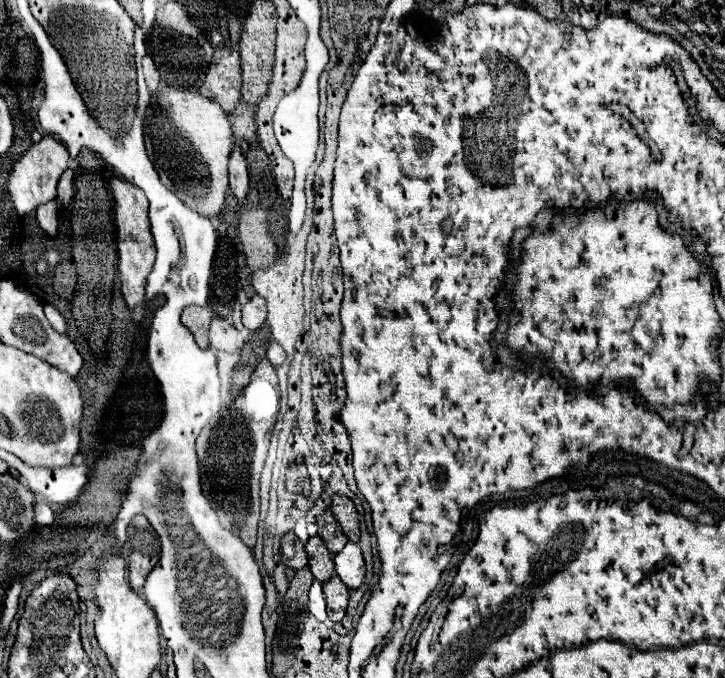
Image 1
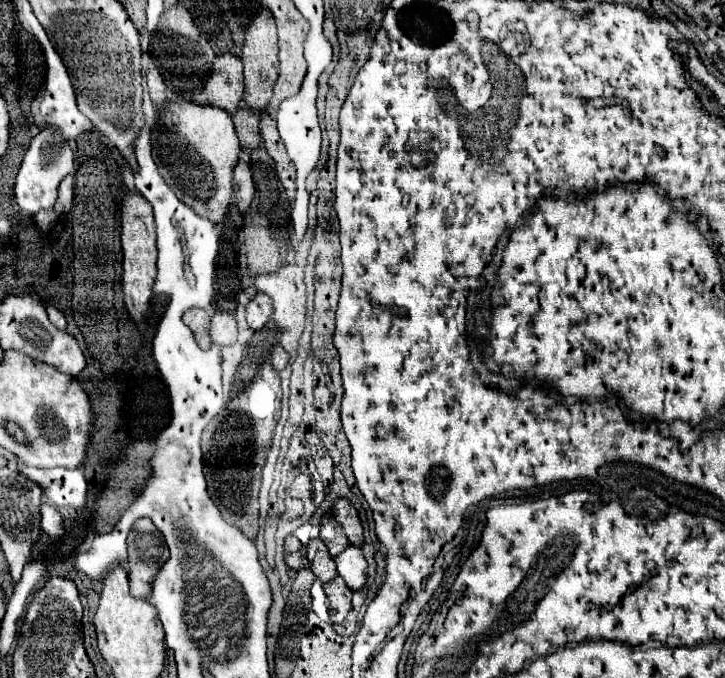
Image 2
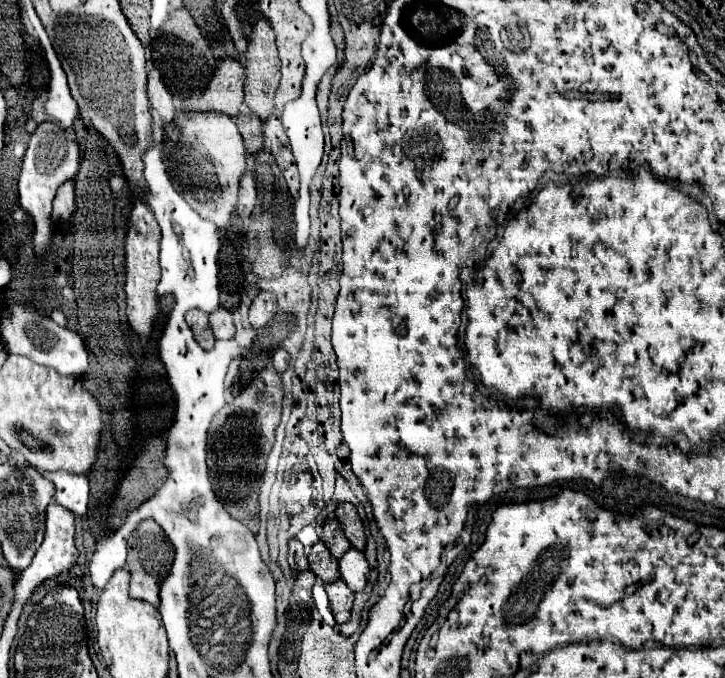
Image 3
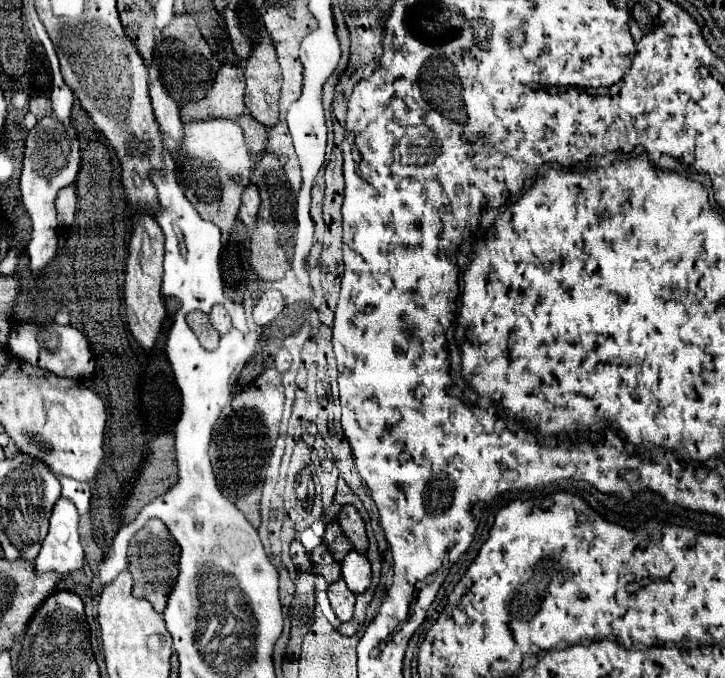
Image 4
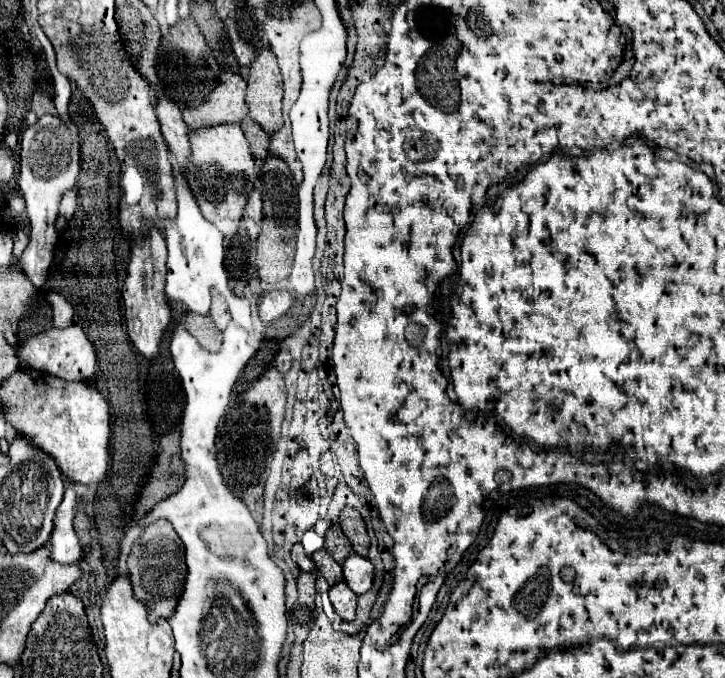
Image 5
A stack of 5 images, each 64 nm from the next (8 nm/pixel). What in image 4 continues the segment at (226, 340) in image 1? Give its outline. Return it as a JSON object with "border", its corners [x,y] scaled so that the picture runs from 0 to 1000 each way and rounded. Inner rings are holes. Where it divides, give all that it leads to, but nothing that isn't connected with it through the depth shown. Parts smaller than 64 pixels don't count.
{"border":[[[295,448],[295,454],[290,457],[290,475],[292,475],[292,481],[295,481],[303,493],[314,490],[317,481],[320,481],[317,466],[314,466],[314,460],[309,457],[306,448]]]}

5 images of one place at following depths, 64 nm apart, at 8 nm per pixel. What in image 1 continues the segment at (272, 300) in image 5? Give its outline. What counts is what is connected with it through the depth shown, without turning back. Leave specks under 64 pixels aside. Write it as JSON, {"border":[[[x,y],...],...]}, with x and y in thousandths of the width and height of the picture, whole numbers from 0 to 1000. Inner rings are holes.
{"border":[[[350,437],[337,448],[334,475],[348,490],[367,475],[367,442],[361,442],[361,437]]]}

